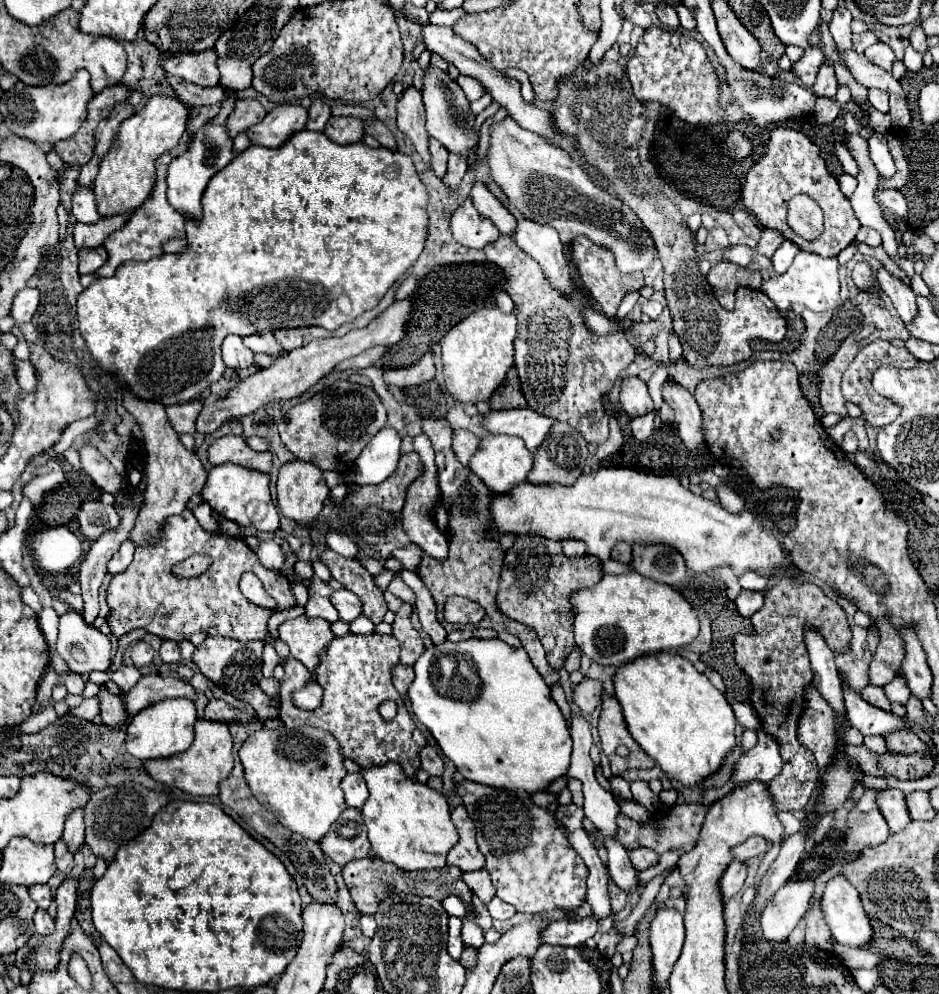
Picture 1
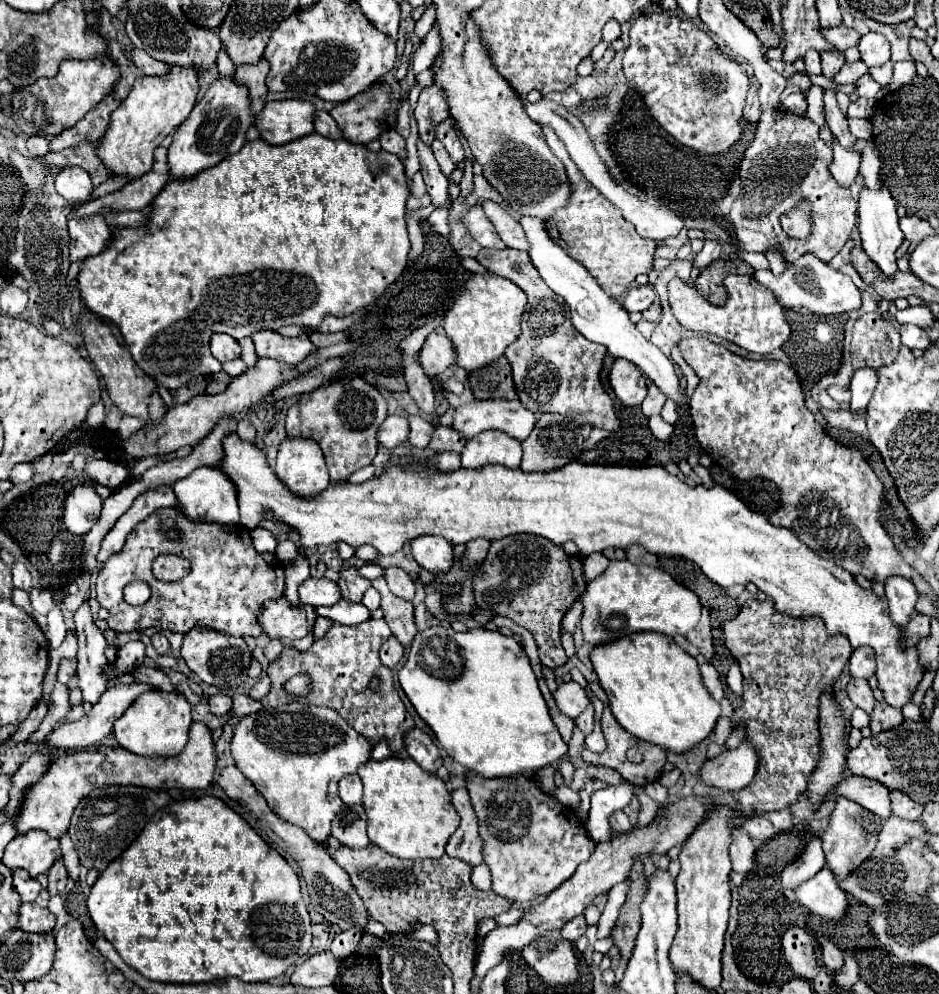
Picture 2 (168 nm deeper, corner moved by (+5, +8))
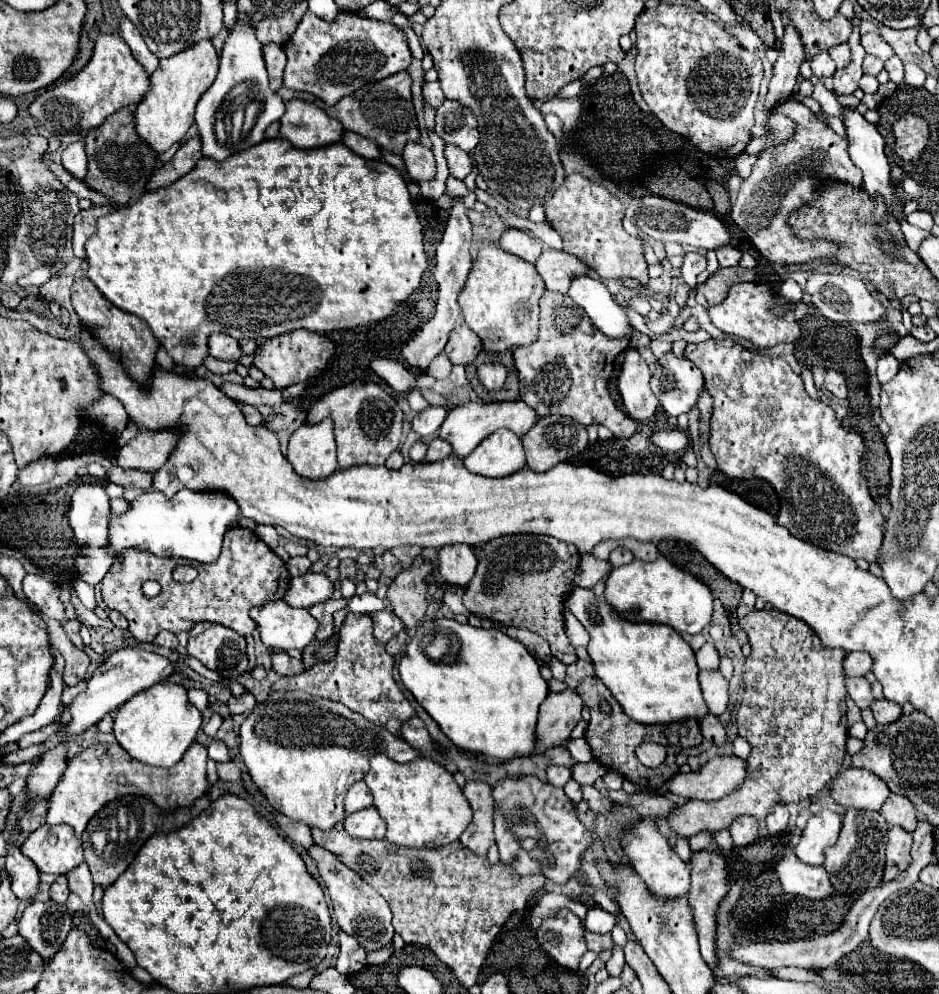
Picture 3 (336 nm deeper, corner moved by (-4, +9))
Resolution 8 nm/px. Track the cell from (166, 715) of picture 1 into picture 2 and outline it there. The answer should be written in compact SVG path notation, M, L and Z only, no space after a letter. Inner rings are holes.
M151 690L141 694L125 714L115 722L113 734L117 742L139 756L173 756L187 744L187 732L191 724L191 704L181 692Z

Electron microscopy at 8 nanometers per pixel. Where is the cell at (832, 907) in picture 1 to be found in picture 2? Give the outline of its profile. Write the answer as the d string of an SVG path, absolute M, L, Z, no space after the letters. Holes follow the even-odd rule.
M829 868L819 870L811 880L795 890L797 900L813 914L827 920L843 920L849 908L847 894L839 888L835 874Z

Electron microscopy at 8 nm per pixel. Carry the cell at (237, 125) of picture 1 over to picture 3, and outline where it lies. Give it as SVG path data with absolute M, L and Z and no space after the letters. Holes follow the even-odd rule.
M266 43L264 45L264 59L266 59L268 77L270 77L270 89L278 91L282 87L282 75L284 75L284 67L286 67L286 53L280 45Z

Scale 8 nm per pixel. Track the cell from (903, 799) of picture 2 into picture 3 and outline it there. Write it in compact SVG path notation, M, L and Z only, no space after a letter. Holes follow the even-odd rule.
M890 795L878 813L884 815L888 825L898 825L910 833L916 829L916 809L902 795Z

